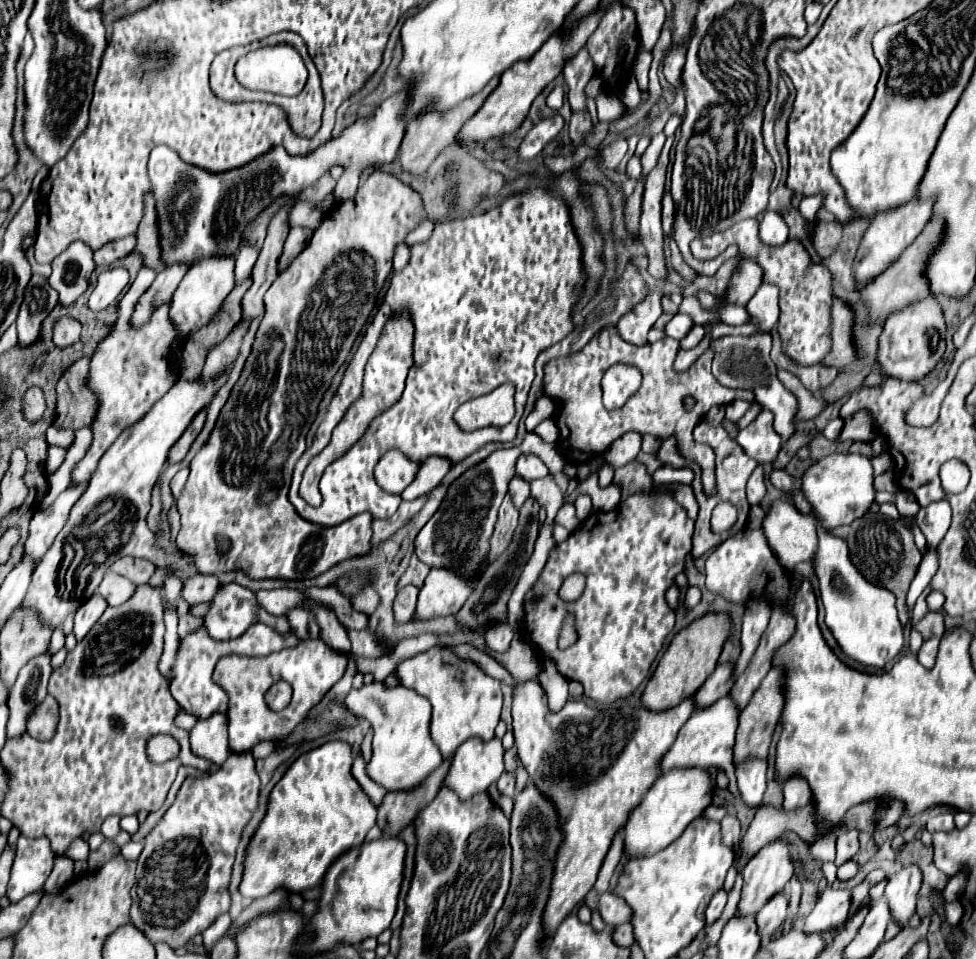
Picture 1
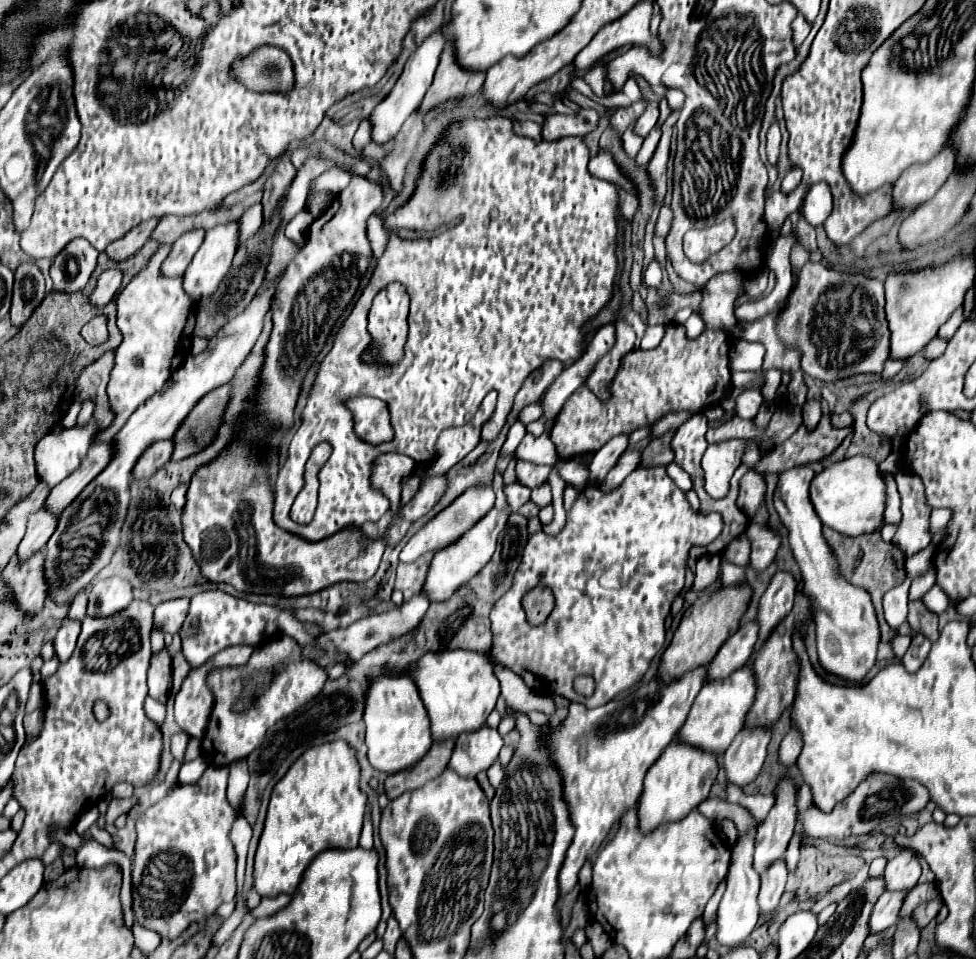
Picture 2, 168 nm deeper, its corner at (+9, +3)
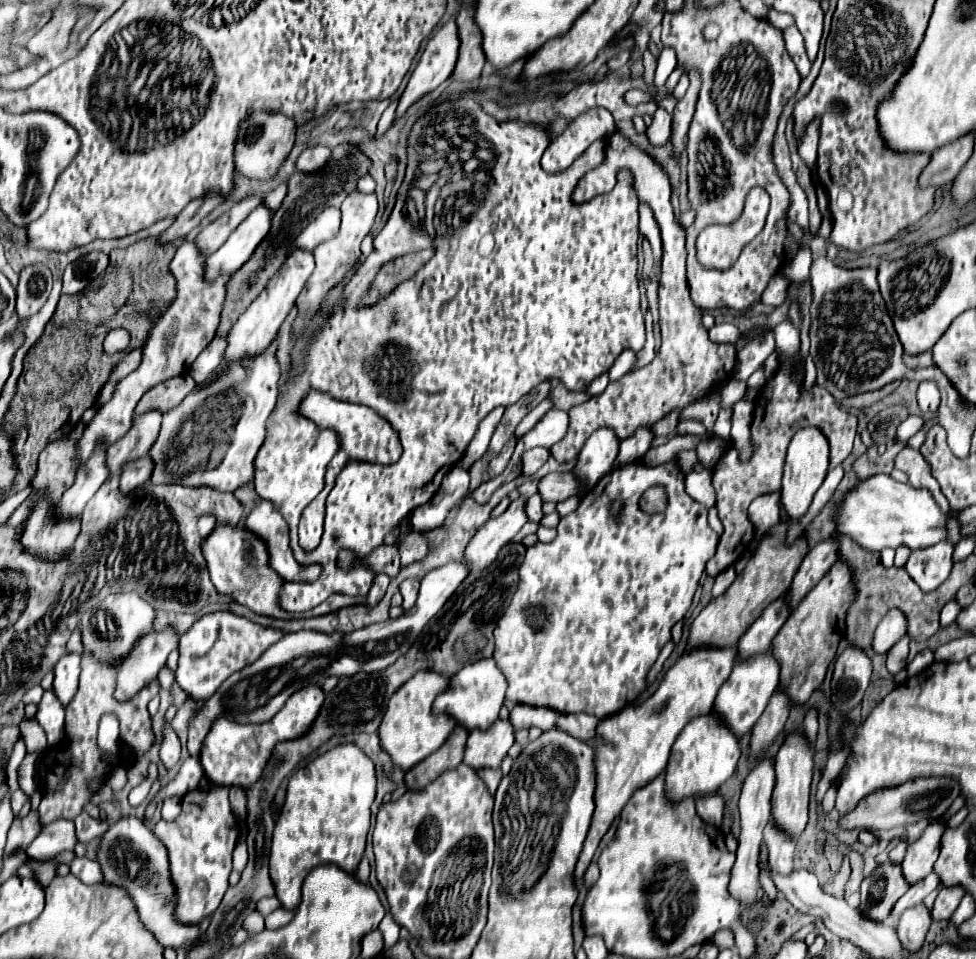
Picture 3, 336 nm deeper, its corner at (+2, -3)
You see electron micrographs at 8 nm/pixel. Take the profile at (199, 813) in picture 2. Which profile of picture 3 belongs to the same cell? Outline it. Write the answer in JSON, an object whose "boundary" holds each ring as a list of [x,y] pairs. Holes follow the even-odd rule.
{"boundary":[[[228,787],[210,791],[194,789],[182,797],[182,811],[174,821],[158,821],[154,835],[168,847],[170,875],[178,895],[176,917],[182,923],[200,923],[218,909],[232,871],[232,851],[236,847],[240,829],[230,809]]]}

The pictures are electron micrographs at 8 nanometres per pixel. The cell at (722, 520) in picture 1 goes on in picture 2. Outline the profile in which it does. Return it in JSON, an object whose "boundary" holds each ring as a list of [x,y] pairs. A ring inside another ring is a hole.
{"boundary":[[[637,467],[617,489],[613,489],[611,493],[603,493],[597,485],[587,485],[573,509],[567,513],[567,525],[563,527],[563,531],[555,537],[547,535],[547,533],[535,533],[529,537],[527,545],[525,545],[525,551],[523,551],[523,559],[519,563],[519,569],[515,573],[515,581],[511,585],[511,589],[503,595],[503,599],[499,599],[499,603],[495,603],[493,611],[491,611],[491,631],[493,631],[493,647],[491,647],[491,653],[495,657],[497,663],[509,667],[511,671],[519,673],[523,677],[523,681],[533,689],[533,691],[541,691],[545,695],[551,695],[551,693],[561,693],[565,695],[569,701],[577,701],[577,703],[583,703],[587,707],[599,707],[607,701],[611,701],[617,693],[629,689],[635,681],[639,681],[645,671],[649,669],[649,663],[651,659],[657,655],[657,651],[663,647],[663,641],[665,641],[665,617],[671,609],[671,603],[673,603],[673,597],[683,589],[683,581],[685,581],[685,563],[687,563],[687,555],[689,555],[689,549],[691,545],[707,545],[711,543],[723,529],[723,519],[719,519],[719,513],[711,513],[711,515],[703,515],[703,513],[697,513],[689,507],[689,501],[685,499],[685,493],[669,479],[669,475],[665,473],[665,467]],[[537,585],[545,585],[553,591],[555,595],[555,607],[551,611],[551,615],[547,617],[545,623],[541,625],[529,625],[527,617],[525,617],[525,611],[523,611],[523,605],[521,605],[521,599],[525,593],[529,593],[533,587]],[[577,675],[591,675],[595,679],[595,693],[591,697],[585,697],[585,695],[579,695],[575,689],[573,689],[573,679]]]}

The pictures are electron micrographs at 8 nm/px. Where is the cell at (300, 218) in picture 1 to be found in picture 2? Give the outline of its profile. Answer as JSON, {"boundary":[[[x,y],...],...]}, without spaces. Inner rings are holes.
{"boundary":[[[341,169],[325,171],[323,175],[319,175],[319,179],[315,179],[315,183],[311,183],[309,195],[315,193],[315,191],[319,193],[319,191],[323,191],[327,187],[331,187],[333,193],[339,193],[339,191],[343,191],[349,185],[349,179],[351,179],[351,175],[345,173],[345,171],[341,171]]]}

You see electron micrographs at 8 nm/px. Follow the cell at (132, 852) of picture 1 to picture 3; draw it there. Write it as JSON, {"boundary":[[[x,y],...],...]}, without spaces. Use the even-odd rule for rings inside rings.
{"boundary":[[[72,851],[70,853],[60,853],[56,857],[48,859],[48,861],[34,861],[34,859],[30,859],[30,867],[34,871],[34,879],[46,889],[48,883],[56,877],[56,867],[60,863],[66,863],[68,865],[72,859],[74,859],[74,853]]]}

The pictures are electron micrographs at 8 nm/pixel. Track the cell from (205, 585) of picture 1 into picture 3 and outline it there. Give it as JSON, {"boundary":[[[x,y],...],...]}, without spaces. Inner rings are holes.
{"boundary":[[[166,629],[162,633],[154,631],[146,635],[120,667],[114,699],[130,701],[140,689],[152,683],[158,677],[158,669],[162,669],[162,665],[166,663],[168,653],[176,647],[178,637],[174,629]]]}

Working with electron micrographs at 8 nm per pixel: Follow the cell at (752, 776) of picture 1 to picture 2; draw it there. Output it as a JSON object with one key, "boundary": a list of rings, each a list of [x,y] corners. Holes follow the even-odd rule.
{"boundary":[[[743,729],[723,753],[727,781],[745,787],[761,771],[771,733],[767,729]]]}

